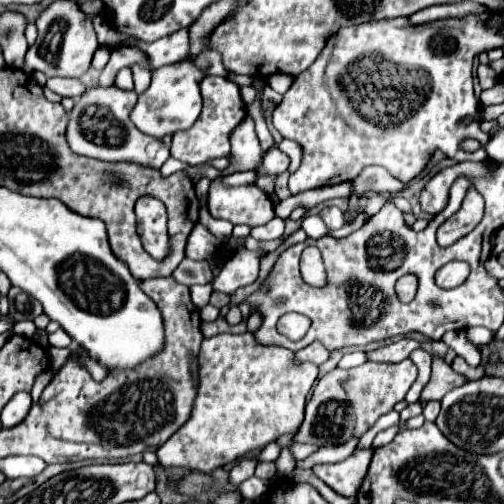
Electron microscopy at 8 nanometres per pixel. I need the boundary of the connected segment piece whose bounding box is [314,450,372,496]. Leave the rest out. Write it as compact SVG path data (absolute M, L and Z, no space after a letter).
M356 450L344 462L314 466L314 474L338 494L356 496L358 486L362 484L362 478L366 476L366 470L370 466L370 458L372 450Z

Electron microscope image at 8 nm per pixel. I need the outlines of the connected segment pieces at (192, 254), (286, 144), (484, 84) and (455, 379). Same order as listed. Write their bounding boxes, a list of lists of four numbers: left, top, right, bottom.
[[186,222,222,260],[278,139,302,174],[478,66,498,90],[420,354,468,402]]

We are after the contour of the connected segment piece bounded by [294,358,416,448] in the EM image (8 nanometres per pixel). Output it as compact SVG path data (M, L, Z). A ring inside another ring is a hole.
M410 358L396 364L366 362L352 370L334 368L330 374L318 380L312 398L306 404L306 418L294 440L324 448L344 444L350 438L362 438L382 414L388 414L400 400L404 400L414 380L416 366Z

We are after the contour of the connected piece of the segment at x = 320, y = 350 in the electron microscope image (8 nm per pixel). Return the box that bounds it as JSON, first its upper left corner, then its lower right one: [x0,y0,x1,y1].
[294,342,328,364]

